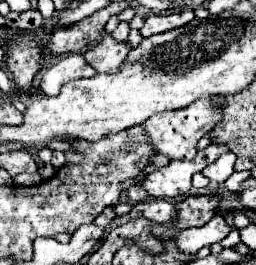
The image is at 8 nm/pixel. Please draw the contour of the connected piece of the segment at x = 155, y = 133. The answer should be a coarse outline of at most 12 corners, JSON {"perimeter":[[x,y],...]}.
{"perimeter":[[222,98],[154,114],[142,134],[156,154],[194,160]]}

